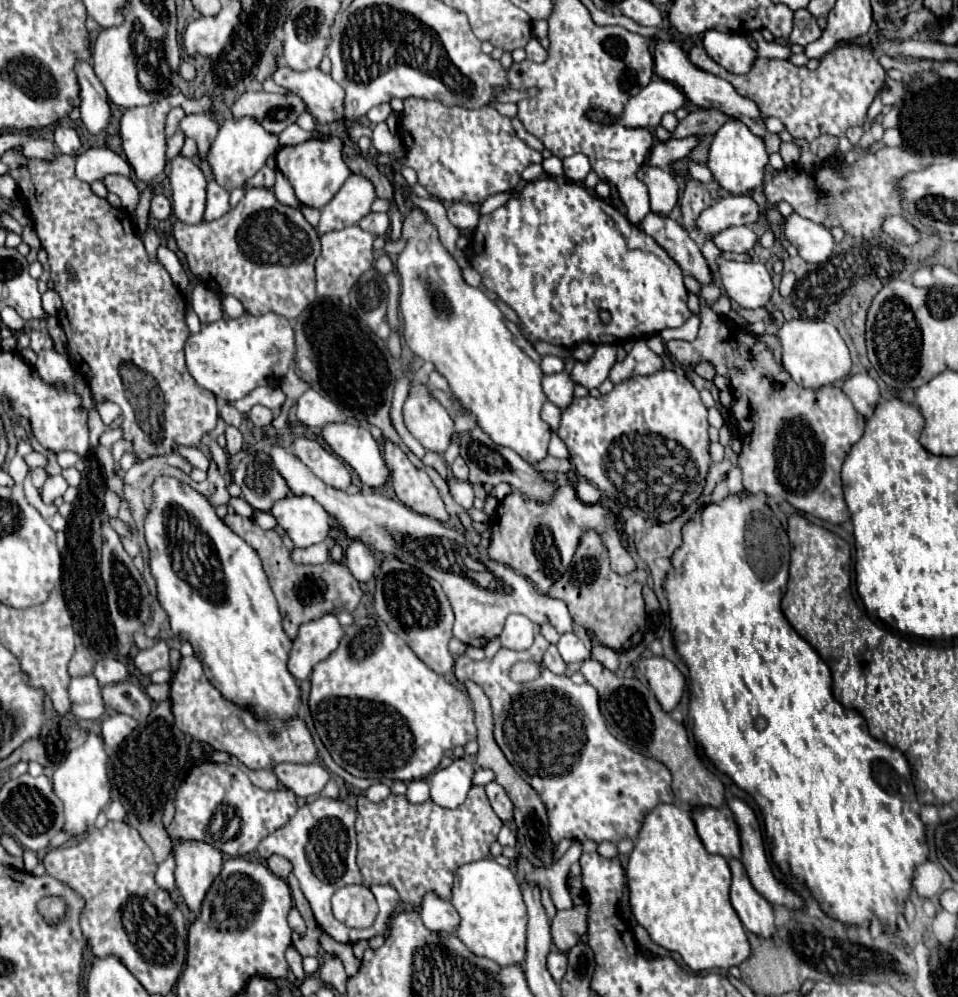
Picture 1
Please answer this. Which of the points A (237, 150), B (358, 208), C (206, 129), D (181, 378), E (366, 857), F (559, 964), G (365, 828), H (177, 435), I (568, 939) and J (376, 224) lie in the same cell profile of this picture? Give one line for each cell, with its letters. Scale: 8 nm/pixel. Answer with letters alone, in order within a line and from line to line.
A
B
C
D H
E G
F
I
J

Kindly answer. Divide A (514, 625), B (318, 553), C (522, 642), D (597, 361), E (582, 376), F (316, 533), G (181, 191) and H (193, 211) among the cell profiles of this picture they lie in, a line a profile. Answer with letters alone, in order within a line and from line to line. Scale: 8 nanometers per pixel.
A C
B
D E
F
G H

